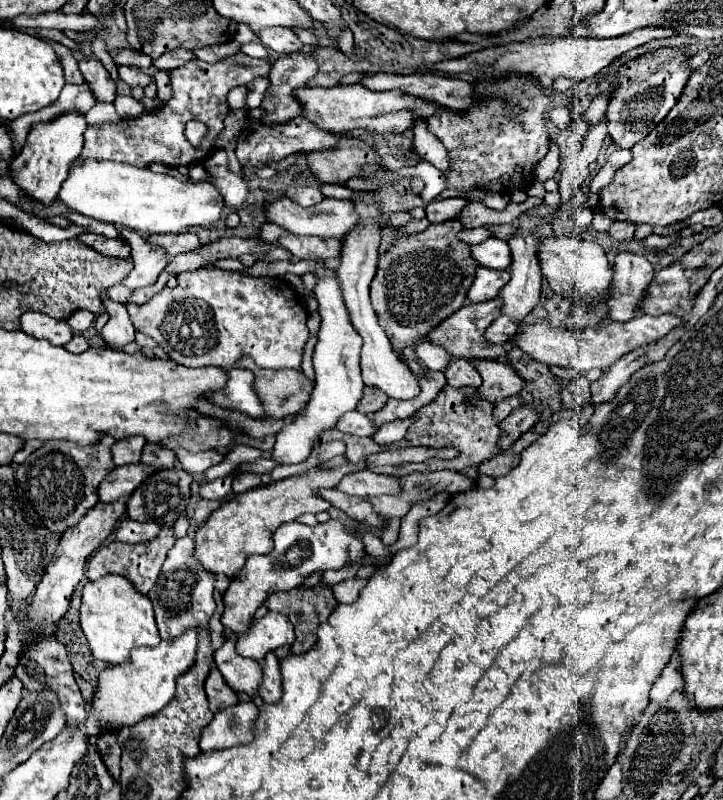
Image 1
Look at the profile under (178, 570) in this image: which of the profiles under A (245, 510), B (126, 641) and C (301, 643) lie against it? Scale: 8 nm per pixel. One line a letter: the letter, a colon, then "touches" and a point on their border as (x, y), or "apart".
A: touches (199, 561)
B: touches (154, 617)
C: apart

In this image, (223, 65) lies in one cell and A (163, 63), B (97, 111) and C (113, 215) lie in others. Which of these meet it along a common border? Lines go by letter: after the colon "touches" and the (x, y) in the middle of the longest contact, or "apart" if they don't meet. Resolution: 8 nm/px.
A: touches (181, 65)
B: touches (104, 122)
C: touches (113, 160)

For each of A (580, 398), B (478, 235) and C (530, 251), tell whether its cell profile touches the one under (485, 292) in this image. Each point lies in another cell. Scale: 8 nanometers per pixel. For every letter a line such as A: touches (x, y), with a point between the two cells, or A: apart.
A: apart
B: apart
C: touches (507, 282)

